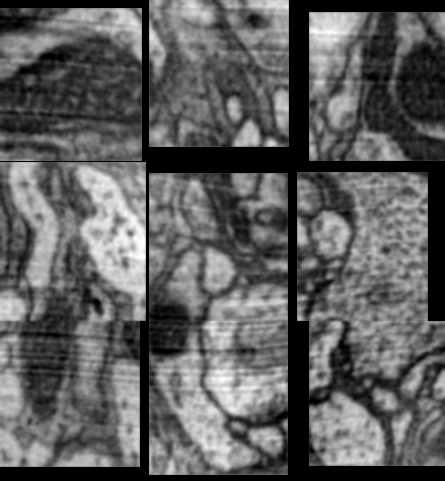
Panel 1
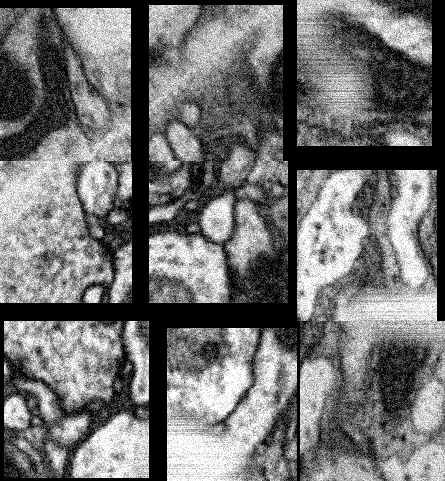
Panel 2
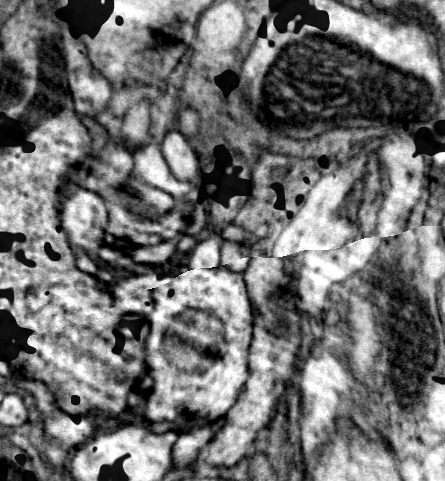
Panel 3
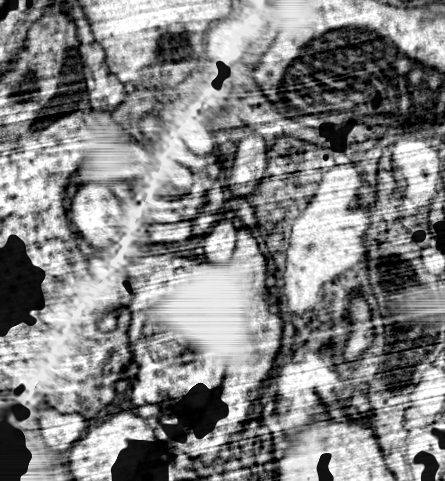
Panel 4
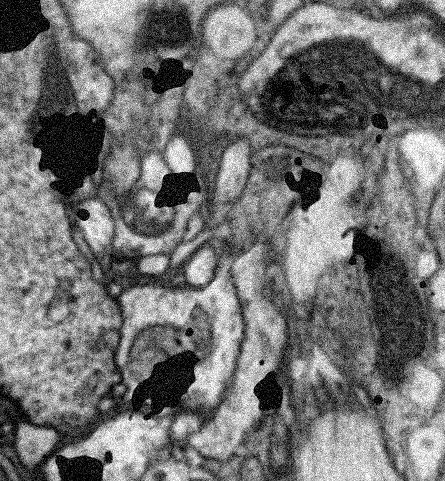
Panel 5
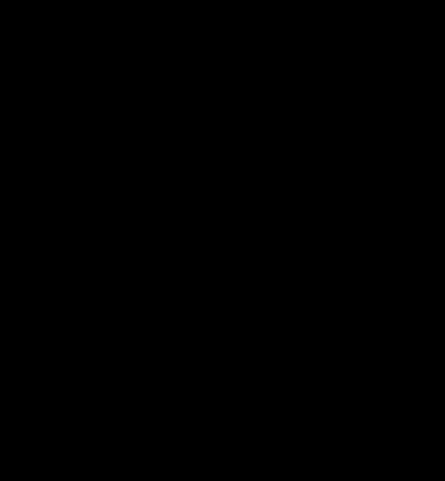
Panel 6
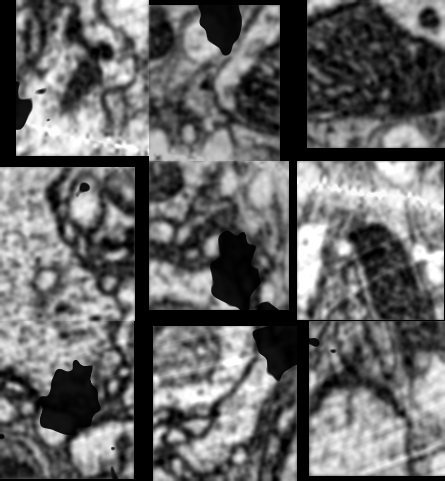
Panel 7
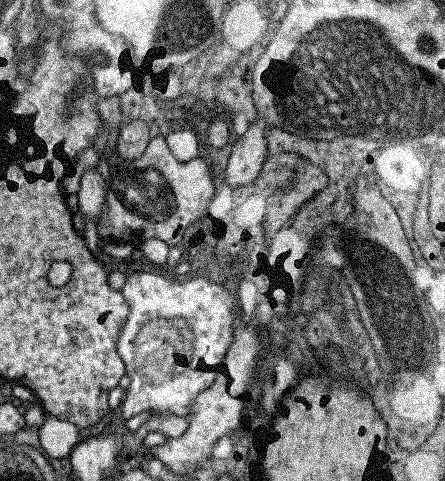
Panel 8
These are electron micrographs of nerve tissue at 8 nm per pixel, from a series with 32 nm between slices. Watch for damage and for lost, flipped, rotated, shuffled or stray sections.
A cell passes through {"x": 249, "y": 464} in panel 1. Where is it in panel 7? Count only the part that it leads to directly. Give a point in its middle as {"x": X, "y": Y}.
{"x": 236, "y": 417}

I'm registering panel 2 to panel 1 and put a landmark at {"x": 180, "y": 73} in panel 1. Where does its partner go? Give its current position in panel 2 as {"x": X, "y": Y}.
{"x": 240, "y": 81}

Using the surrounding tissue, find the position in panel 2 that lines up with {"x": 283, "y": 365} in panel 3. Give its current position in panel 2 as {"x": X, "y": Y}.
{"x": 290, "y": 376}

